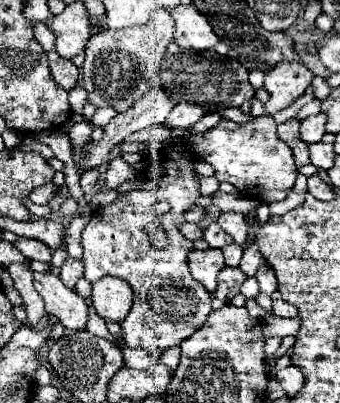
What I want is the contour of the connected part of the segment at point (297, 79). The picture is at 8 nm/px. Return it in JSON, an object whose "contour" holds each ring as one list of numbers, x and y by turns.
{"contour":[[298,61,278,63,278,67,274,67,274,71,268,71,264,79,264,89,270,93,270,101,264,105,266,113,274,115,276,111,284,109,306,91,312,79,314,73]]}

